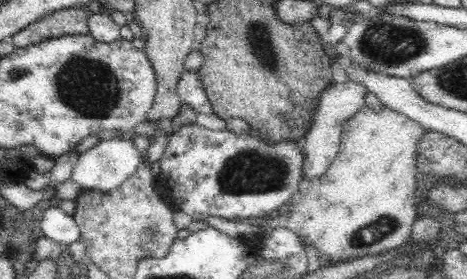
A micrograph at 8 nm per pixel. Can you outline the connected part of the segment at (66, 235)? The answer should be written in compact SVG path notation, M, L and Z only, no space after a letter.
M51 200L49 202L49 209L47 209L47 217L43 217L43 221L41 221L41 227L43 227L43 231L45 231L45 235L49 239L60 243L63 247L68 247L71 243L80 239L80 229L76 224L74 216L66 214L59 206L51 205Z

